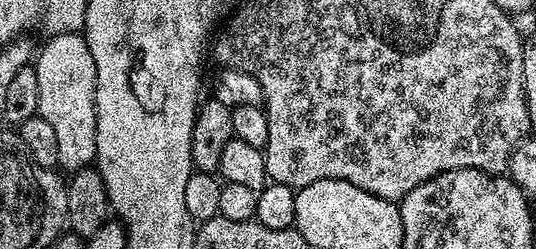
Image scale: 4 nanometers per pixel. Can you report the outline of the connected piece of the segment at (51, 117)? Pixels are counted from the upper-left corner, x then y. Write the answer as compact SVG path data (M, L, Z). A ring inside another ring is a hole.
M82 33L74 34L52 34L46 39L48 42L41 46L33 65L37 72L37 89L41 92L39 101L38 117L43 118L57 135L57 152L59 153L59 166L67 169L67 172L74 172L83 169L84 166L90 166L95 162L95 149L97 148L97 120L95 119L95 81L97 80L97 68L93 64L93 52L89 50L89 44L83 39Z

